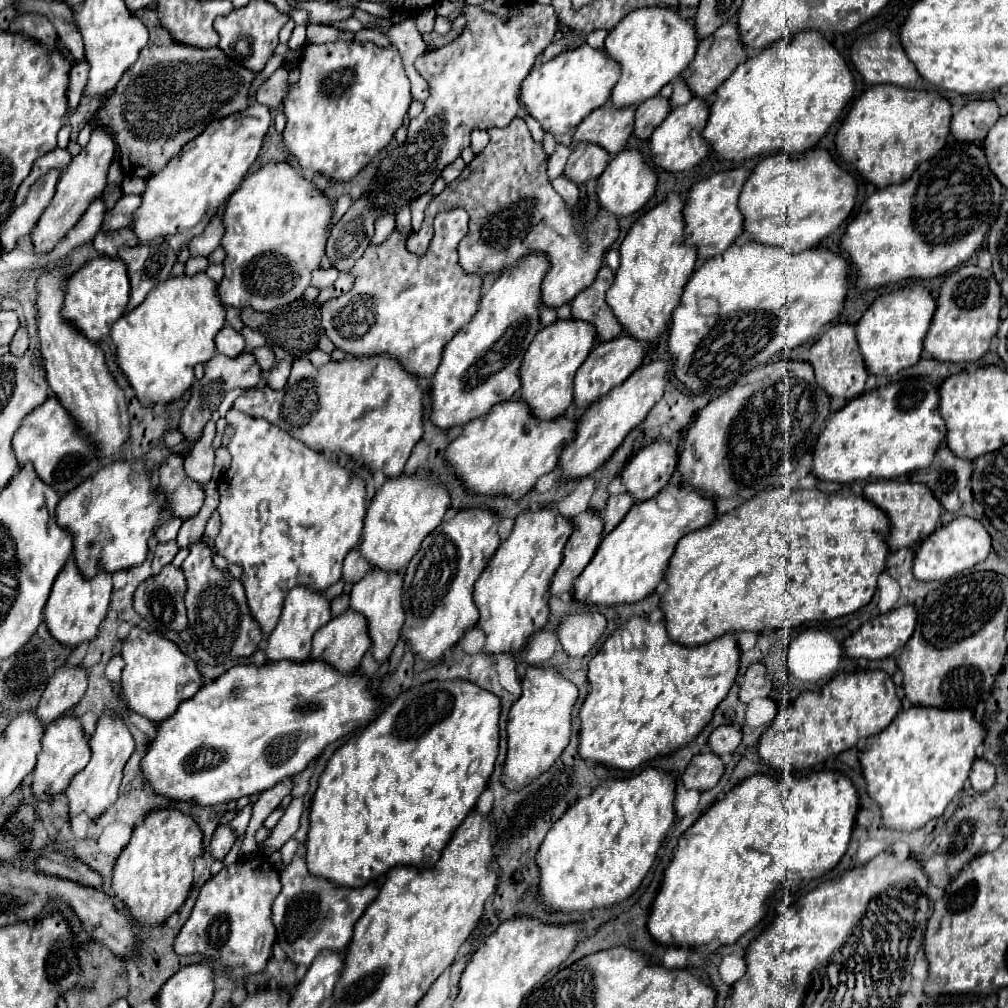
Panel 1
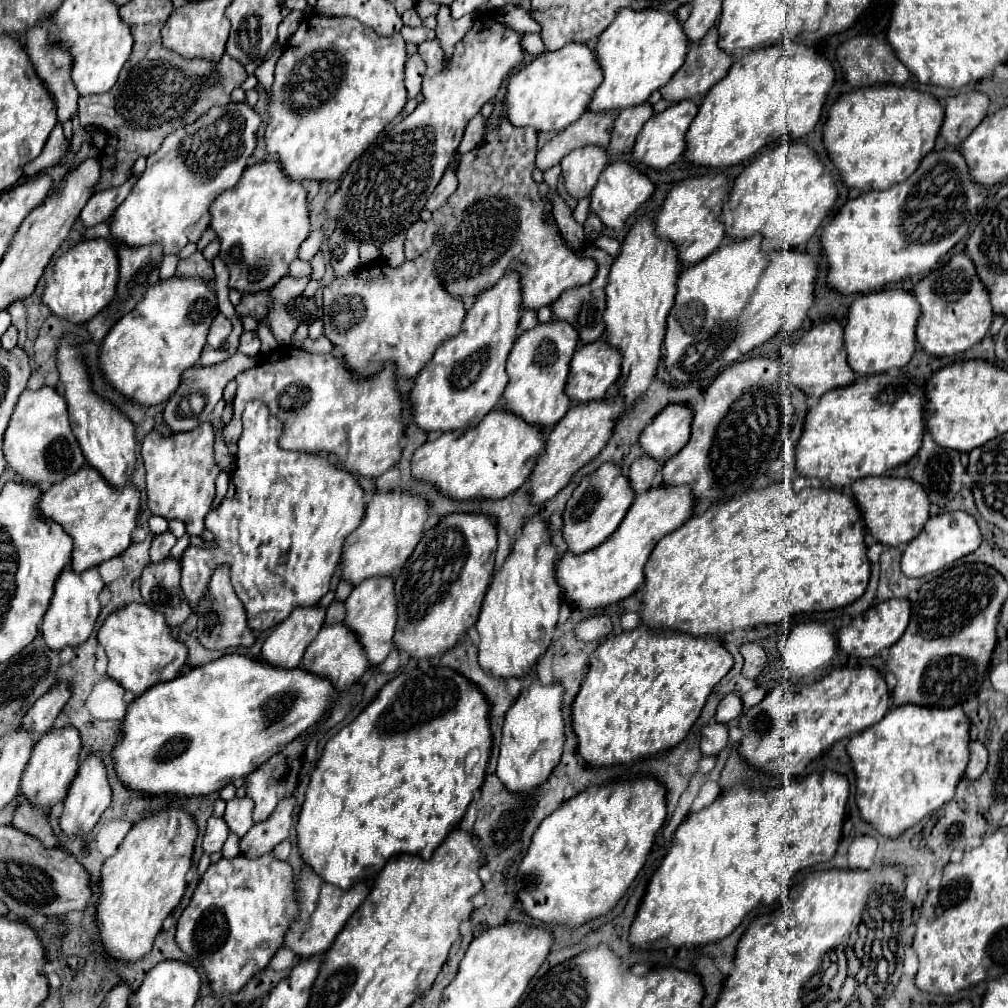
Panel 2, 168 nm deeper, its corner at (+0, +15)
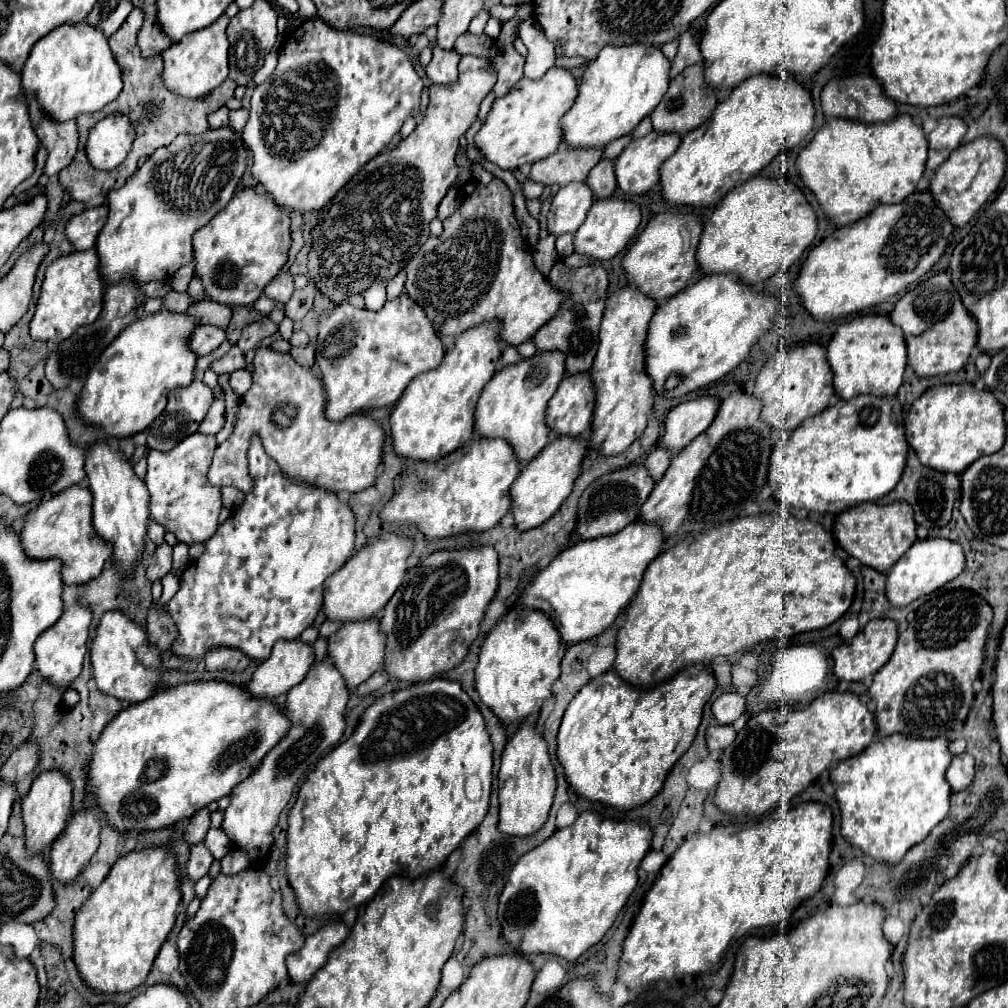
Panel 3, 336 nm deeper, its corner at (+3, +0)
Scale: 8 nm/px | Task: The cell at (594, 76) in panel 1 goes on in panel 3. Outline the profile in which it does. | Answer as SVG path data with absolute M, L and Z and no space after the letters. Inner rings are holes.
M561 66L551 68L539 80L521 78L507 96L493 102L485 124L475 136L485 160L503 170L511 170L523 166L525 162L537 162L553 154L563 142L561 118L573 106L577 94L579 86L573 72Z

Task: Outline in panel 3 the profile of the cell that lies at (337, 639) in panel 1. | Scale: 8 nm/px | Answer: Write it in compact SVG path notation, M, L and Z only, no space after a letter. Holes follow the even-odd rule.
M329 656L319 664L313 664L307 672L305 680L291 688L285 698L285 712L291 720L291 730L287 738L283 738L261 762L261 766L231 792L231 804L223 816L223 830L235 842L237 848L247 848L251 852L253 862L261 862L267 858L269 848L273 844L273 830L277 828L279 814L291 800L291 794L299 782L299 778L307 772L311 764L315 764L321 754L339 742L345 730L345 706L349 700L349 688L335 668Z

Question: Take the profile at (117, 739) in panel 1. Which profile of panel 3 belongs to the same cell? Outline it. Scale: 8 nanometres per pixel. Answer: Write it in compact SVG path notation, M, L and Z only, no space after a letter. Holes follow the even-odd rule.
M91 808L75 812L67 822L67 828L53 842L51 874L63 884L73 882L99 848L99 834L101 822L93 818Z

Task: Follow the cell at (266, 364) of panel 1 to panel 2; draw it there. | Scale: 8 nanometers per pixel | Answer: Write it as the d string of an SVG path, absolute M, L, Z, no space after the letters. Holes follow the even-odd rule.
M244 331L244 333L240 335L238 351L240 351L240 353L246 353L246 355L252 355L252 357L260 353L260 339L258 339L256 331Z

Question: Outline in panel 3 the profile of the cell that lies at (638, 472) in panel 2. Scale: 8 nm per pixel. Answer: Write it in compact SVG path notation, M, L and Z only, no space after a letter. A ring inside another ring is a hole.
M655 448L655 450L647 456L645 466L647 466L649 476L653 478L653 482L657 482L657 480L665 474L665 470L669 468L669 462L671 462L671 454L669 454L667 450L663 450L663 448Z

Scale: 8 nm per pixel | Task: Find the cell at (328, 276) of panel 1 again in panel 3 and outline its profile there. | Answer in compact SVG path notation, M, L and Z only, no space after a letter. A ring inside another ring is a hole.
M281 272L277 278L271 280L271 284L265 288L265 294L281 304L287 304L287 300L293 294L293 276L289 272Z

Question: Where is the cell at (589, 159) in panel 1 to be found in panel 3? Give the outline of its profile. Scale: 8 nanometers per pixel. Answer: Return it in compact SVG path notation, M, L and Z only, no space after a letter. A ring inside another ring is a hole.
M587 182L561 186L551 200L551 210L547 214L549 232L555 236L561 236L565 232L577 232L591 204L591 188L587 188Z

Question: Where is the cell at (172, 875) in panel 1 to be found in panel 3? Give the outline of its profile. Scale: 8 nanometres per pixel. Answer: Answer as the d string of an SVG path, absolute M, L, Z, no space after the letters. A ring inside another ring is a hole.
M171 846L167 848L141 848L121 856L99 888L91 892L75 918L75 964L81 978L97 992L129 992L141 986L153 966L153 960L171 932L181 902L177 860Z

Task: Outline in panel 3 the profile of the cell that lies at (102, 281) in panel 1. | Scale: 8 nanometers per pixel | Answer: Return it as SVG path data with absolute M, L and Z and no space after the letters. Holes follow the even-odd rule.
M95 248L91 250L83 250L83 252L71 252L69 256L61 256L57 258L45 272L45 282L41 288L41 296L37 300L37 310L35 316L31 320L31 336L35 340L67 340L77 328L93 324L103 308L103 278L99 274L99 256L95 252Z

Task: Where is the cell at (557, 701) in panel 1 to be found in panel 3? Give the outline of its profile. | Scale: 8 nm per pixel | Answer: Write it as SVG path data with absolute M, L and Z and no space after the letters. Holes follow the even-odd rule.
M523 722L513 738L507 740L501 768L499 768L499 830L511 836L527 836L537 832L547 820L555 794L555 768L549 758L549 746L545 736L537 730L537 724Z

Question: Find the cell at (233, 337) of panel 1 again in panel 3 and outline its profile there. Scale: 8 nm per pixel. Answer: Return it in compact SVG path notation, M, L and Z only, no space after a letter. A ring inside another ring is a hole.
M199 326L191 336L191 350L197 356L207 356L221 346L225 340L225 330L217 326Z

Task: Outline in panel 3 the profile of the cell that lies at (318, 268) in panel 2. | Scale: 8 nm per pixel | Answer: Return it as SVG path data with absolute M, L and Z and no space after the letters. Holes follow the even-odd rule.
M307 286L303 290L295 290L291 300L287 302L287 312L285 314L293 320L301 320L313 306L313 294L315 294L313 286Z

